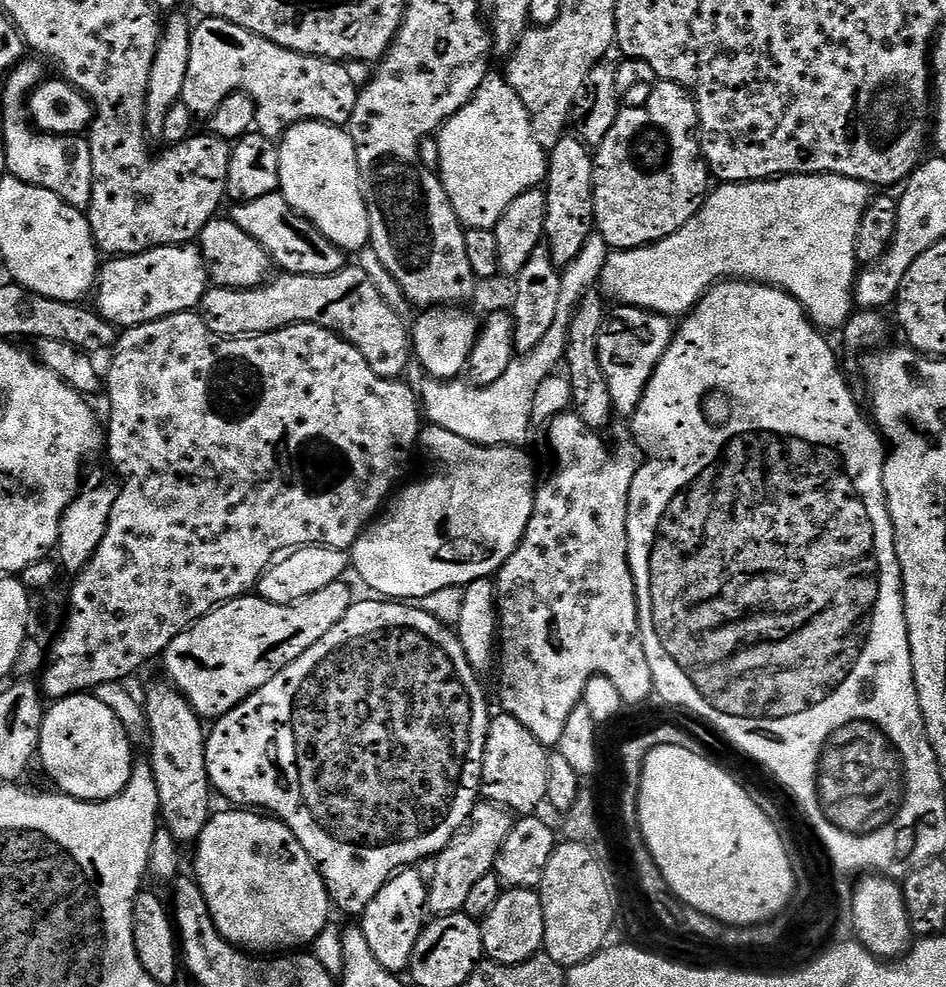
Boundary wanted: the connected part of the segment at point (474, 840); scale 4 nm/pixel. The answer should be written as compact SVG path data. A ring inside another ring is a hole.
M477 803L468 821L456 831L451 842L434 858L433 864L436 865L433 866L432 876L430 872L428 880L427 907L427 911L433 917L449 916L464 911L470 889L480 879L486 878L486 874L494 871L496 859L502 850L502 842L506 842L513 823L513 813L507 808L501 808L499 804Z

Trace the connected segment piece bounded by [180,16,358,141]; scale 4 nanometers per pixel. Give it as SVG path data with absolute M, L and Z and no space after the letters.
M209 16L199 22L201 24L197 23L192 30L190 66L186 66L186 86L182 86L180 95L182 103L192 112L193 117L211 117L227 96L235 92L244 92L256 107L256 128L259 135L267 140L279 141L288 129L304 120L321 120L324 124L337 126L347 125L354 114L358 84L352 81L352 76L344 69L347 67L343 63L280 48L274 42L242 26L234 26L234 22L226 22L222 18Z

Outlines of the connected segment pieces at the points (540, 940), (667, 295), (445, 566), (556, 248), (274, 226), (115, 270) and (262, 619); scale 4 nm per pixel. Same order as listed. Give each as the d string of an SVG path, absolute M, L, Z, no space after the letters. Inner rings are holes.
M508 888L501 891L494 910L479 921L484 955L495 964L521 964L531 956L541 955L546 934L546 918L542 918L542 898L535 888Z
M777 176L774 180L751 180L745 184L717 183L709 191L704 199L704 204L696 214L680 230L669 237L652 244L642 245L640 248L626 249L624 251L609 251L606 258L606 266L602 270L598 281L598 288L609 301L620 306L630 308L644 308L647 312L657 312L660 316L669 318L683 318L696 307L697 302L712 289L714 284L730 279L746 280L758 284L770 284L773 288L781 288L786 294L790 294L802 307L809 320L821 330L827 328L843 329L854 311L854 285L858 275L856 262L856 239L858 238L858 226L862 222L862 214L868 208L870 199L869 185L860 180L846 178L845 176Z
M429 423L420 433L419 447L422 452L428 455L428 460L432 463L433 472L425 480L420 480L417 484L401 487L399 491L391 497L390 503L373 519L372 523L364 529L364 533L358 537L350 549L350 564L360 575L360 580L368 588L373 588L375 595L380 598L387 598L393 602L419 602L426 594L434 594L434 590L446 590L447 588L464 588L472 584L475 580L487 580L495 577L514 554L514 550L522 542L526 534L526 526L530 522L530 514L534 510L534 498L538 487L538 475L536 476L536 464L532 461L532 456L520 446L493 446L490 444L475 444L466 438L462 438L456 432L446 430L442 426Z
M565 134L558 146L547 153L548 175L543 185L546 194L546 226L544 240L550 258L557 268L564 269L567 264L574 262L586 246L588 239L594 235L594 163L593 153L587 144L581 142L575 134Z
M279 191L266 194L266 198L237 203L233 208L236 209L230 212L230 219L266 249L277 269L294 276L325 276L346 267L346 253L334 246L307 218L295 212Z
M199 247L152 248L142 254L117 256L109 259L101 267L98 273L98 283L94 289L94 297L96 296L94 308L106 322L123 330L146 322L154 322L158 318L166 318L170 314L199 309L200 299L205 296L209 287L208 267Z
M339 580L330 586L325 586L323 590L318 590L318 594L310 594L293 604L275 604L266 602L259 594L249 594L240 596L228 604L221 604L207 612L200 621L192 624L170 646L164 651L162 663L164 672L173 688L181 692L190 702L190 706L205 721L215 722L220 717L225 716L230 710L234 710L250 694L257 692L270 678L274 678L290 662L297 660L314 642L326 638L342 618L352 609L354 595L348 582Z

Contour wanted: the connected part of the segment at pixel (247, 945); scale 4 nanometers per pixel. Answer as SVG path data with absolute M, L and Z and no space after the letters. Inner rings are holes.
M256 810L232 811L236 812L217 811L209 816L194 845L194 879L206 898L206 906L218 934L249 954L288 954L293 950L307 949L330 923L328 887L315 862L306 850L302 850L302 842L294 838L281 820L269 818Z

